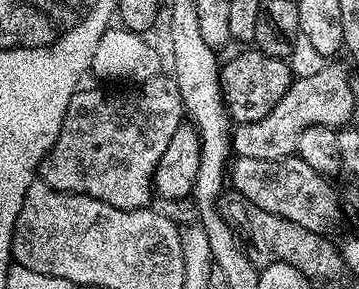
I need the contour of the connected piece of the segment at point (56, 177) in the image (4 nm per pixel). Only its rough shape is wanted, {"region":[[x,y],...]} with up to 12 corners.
{"region":[[175,79],[77,90],[38,175],[139,211],[186,119]]}

